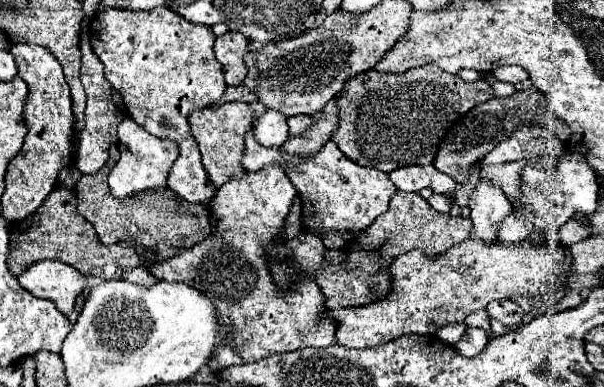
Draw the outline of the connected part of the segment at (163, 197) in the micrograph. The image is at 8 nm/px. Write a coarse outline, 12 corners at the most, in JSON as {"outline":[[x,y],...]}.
{"outline":[[119,149],[75,183],[99,239],[137,241],[161,261],[213,233],[209,211],[169,187],[117,199]]}

